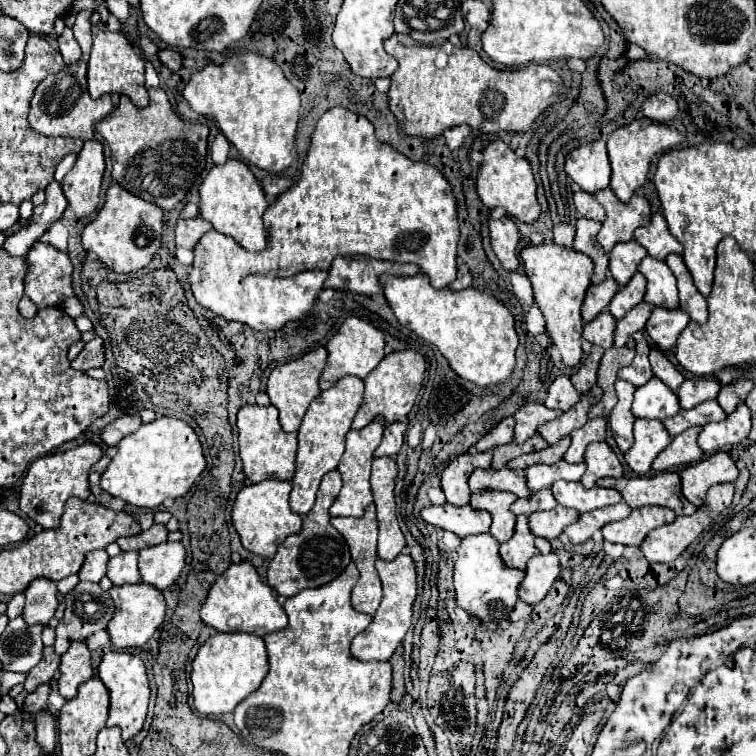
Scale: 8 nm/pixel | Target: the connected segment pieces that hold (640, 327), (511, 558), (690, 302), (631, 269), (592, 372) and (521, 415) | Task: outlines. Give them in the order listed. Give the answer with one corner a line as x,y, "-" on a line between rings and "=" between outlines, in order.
639,303
623,319
619,319
615,329
615,347
635,347
633,335
637,331
645,331
645,323
653,309
655,307
651,307
651,303
=
525,515
517,517
515,535
509,541
501,543
499,553
505,565
515,569
525,569
527,561
535,557
535,553
539,553
539,549
535,547
535,537
531,535
531,529
529,529
529,519
=
669,255
665,259
665,263
669,265
669,269
675,273
677,277
677,287
679,287
679,301
681,301
681,309
687,311
687,315
691,317
691,321
703,325
707,321
707,299
703,295
699,295
695,283
691,281
689,269
685,267
685,261
681,255
=
637,241
617,243
609,253
609,271
613,279
619,285
627,283
627,279
631,279
631,275
637,273
637,267
645,257
647,257
647,251
=
593,347
591,355
581,363
575,375
571,375
571,381
575,389
583,395
589,393
591,387
597,385
597,371
599,371
599,359
603,357
603,347
=
531,401
523,405
513,417
517,421
515,425
515,443
525,443
531,435
537,435
539,425
557,419
561,415
559,409
547,409
543,403

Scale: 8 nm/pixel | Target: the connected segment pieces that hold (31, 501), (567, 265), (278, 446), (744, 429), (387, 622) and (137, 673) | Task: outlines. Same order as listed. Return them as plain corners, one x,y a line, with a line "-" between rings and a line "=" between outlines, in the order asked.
83,443
77,449
63,451
63,453
51,453
31,463
25,481
21,485
21,511
27,513
31,519
35,519
45,529
59,529
59,521
63,515
63,507
69,497
77,499
89,499
89,471
103,455
103,449
95,443
=
555,243
529,245
521,251
521,259
525,265
527,277
533,285
535,303
539,305
547,321
547,333
551,335
553,345
557,345
557,349
561,351
563,363
567,367
577,367
583,359
581,331
585,321
581,317
581,305
587,295
587,287
591,287
591,271
593,271
591,259
583,253
559,247
=
245,405
237,413
239,427
239,453
243,459
243,471
253,483
265,479
289,481
295,475
295,451
297,451
297,433
287,433
279,427
279,413
273,405
=
739,405
725,421
707,423
699,433
699,447
711,455
723,445
737,445
747,439
751,431
751,411
747,405
=
399,553
393,561
383,561
377,559
375,563
377,573
383,583
383,601
371,621
371,625
361,631
353,643
351,643
351,653
361,659
361,661
389,661
395,649
403,643
405,635
413,627
413,603
417,599
417,571
411,555
=
109,651
107,655
103,655
103,659
101,659
99,667
97,667
97,677
105,683
105,687
109,689
109,697
111,697
107,727
113,727
113,725
121,727
125,741
135,737
143,729
143,723
147,719
149,695
151,695
145,663
141,661
141,657
137,657
133,653

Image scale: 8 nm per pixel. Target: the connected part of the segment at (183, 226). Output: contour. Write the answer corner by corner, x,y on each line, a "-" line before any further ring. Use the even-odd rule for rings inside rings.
195,217
195,219
179,219
177,223
177,231
175,231
175,243
177,247
185,247
185,249
193,249
195,243
201,239
201,235
205,231
213,229
205,219

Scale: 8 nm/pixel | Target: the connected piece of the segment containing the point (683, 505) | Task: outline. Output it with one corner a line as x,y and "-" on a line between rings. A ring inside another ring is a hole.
675,471
647,475
647,477
621,477
621,479
599,479
599,487
617,489
623,501
633,507
659,505
673,509
677,515
691,515
697,507
689,503
681,493
681,477

